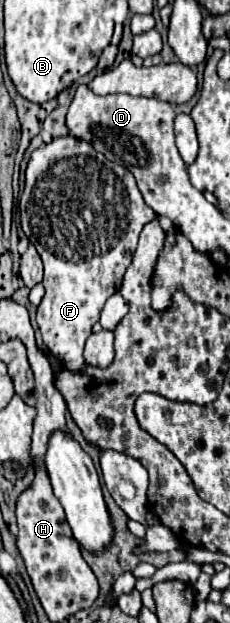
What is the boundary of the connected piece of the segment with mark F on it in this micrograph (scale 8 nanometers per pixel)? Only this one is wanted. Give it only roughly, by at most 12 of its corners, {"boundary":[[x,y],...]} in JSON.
{"boundary":[[73,135],[29,159],[37,323],[71,373],[139,233],[133,175]]}

